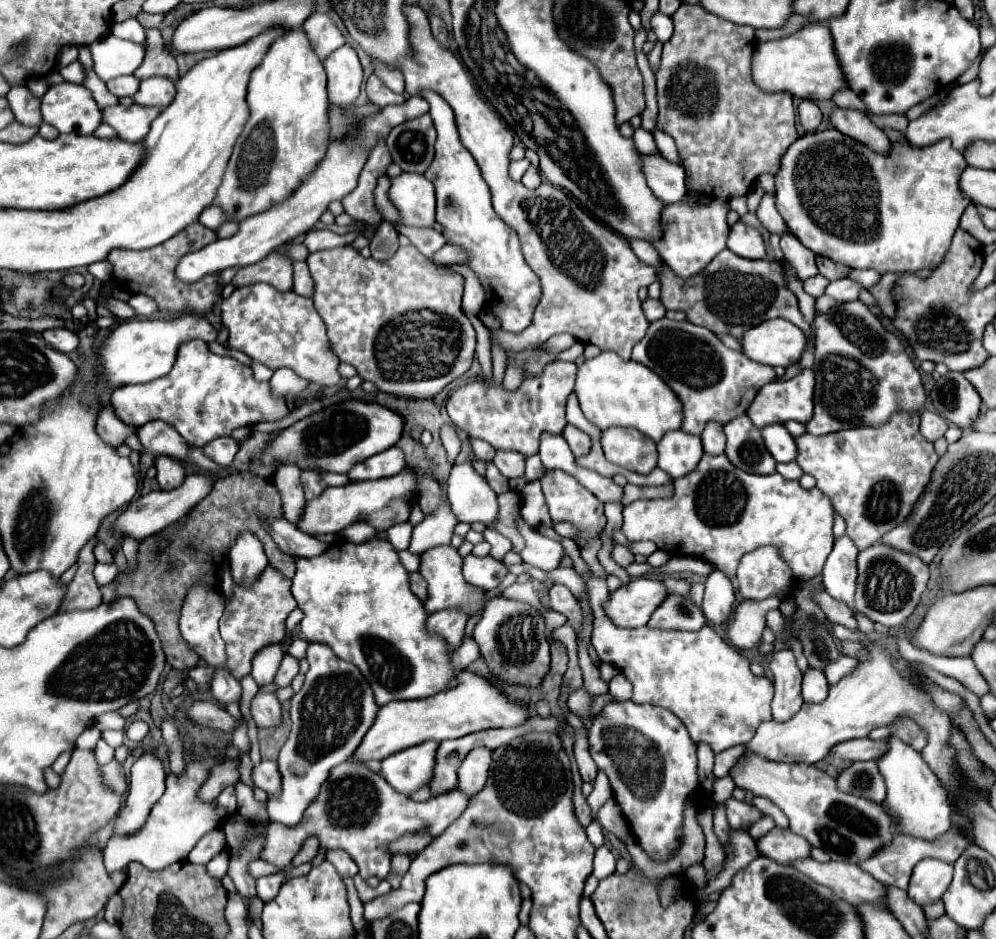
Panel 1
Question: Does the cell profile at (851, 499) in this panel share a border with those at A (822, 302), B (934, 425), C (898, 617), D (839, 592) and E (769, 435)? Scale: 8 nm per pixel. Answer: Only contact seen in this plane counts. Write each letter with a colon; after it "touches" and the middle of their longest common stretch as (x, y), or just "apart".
A: touches (863, 426)
B: touches (920, 431)
C: touches (869, 545)
D: touches (853, 542)
E: touches (797, 448)

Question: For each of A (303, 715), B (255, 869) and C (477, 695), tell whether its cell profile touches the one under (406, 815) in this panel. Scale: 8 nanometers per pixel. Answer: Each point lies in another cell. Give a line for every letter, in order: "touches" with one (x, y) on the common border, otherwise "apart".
A: touches (311, 801)
B: touches (270, 863)
C: touches (357, 761)

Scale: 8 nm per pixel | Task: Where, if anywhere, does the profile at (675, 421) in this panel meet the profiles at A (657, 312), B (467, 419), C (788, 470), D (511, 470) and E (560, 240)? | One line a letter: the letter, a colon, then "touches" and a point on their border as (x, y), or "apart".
A: apart
B: touches (575, 377)
C: apart
D: apart
E: touches (617, 354)

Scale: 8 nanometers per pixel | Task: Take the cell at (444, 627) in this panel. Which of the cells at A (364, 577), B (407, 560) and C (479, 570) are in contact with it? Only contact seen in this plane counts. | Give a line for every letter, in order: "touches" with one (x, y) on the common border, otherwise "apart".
A: touches (438, 633)
B: apart
C: apart

